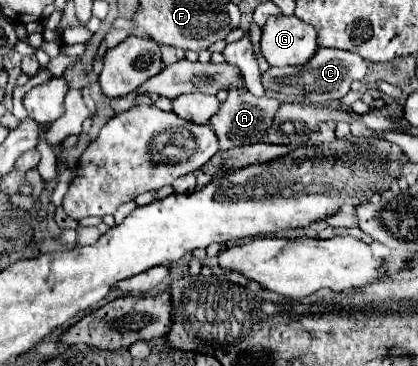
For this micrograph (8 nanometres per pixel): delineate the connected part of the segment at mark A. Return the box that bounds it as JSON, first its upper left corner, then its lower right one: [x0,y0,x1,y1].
[210,87,280,149]

